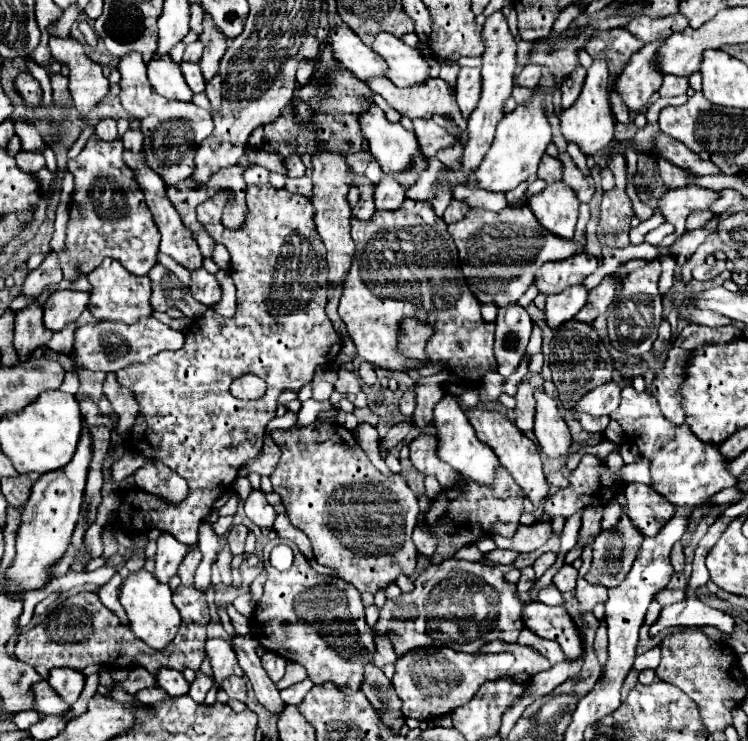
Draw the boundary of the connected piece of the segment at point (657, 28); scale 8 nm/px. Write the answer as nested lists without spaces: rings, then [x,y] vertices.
[[[674,14],[674,16],[666,16],[666,18],[648,18],[648,16],[640,16],[636,20],[630,20],[624,28],[628,32],[632,32],[632,36],[636,36],[638,40],[644,42],[654,42],[654,40],[666,40],[670,34],[682,30],[688,26],[688,20],[682,14]]]

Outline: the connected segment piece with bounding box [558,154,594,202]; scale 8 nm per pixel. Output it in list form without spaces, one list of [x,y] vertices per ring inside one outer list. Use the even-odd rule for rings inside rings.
[[[560,154],[558,156],[564,162],[564,182],[576,192],[580,202],[590,202],[594,194],[594,178],[590,174],[584,174],[570,158],[570,154]]]

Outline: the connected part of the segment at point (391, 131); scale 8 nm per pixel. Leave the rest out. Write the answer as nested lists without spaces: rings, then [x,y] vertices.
[[[372,106],[360,118],[360,122],[362,122],[362,132],[368,140],[368,148],[370,148],[372,156],[380,162],[380,166],[386,174],[402,174],[402,172],[414,168],[414,158],[420,154],[420,146],[418,146],[414,132],[408,132],[402,124],[390,124],[378,106]]]

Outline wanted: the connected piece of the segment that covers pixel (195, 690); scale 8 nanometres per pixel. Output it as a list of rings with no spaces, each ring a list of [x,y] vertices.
[[[196,672],[196,680],[190,684],[190,696],[196,700],[196,702],[204,702],[204,696],[206,696],[206,692],[210,690],[214,686],[214,682],[212,682],[212,678],[208,678],[206,674],[202,674],[202,672]]]

